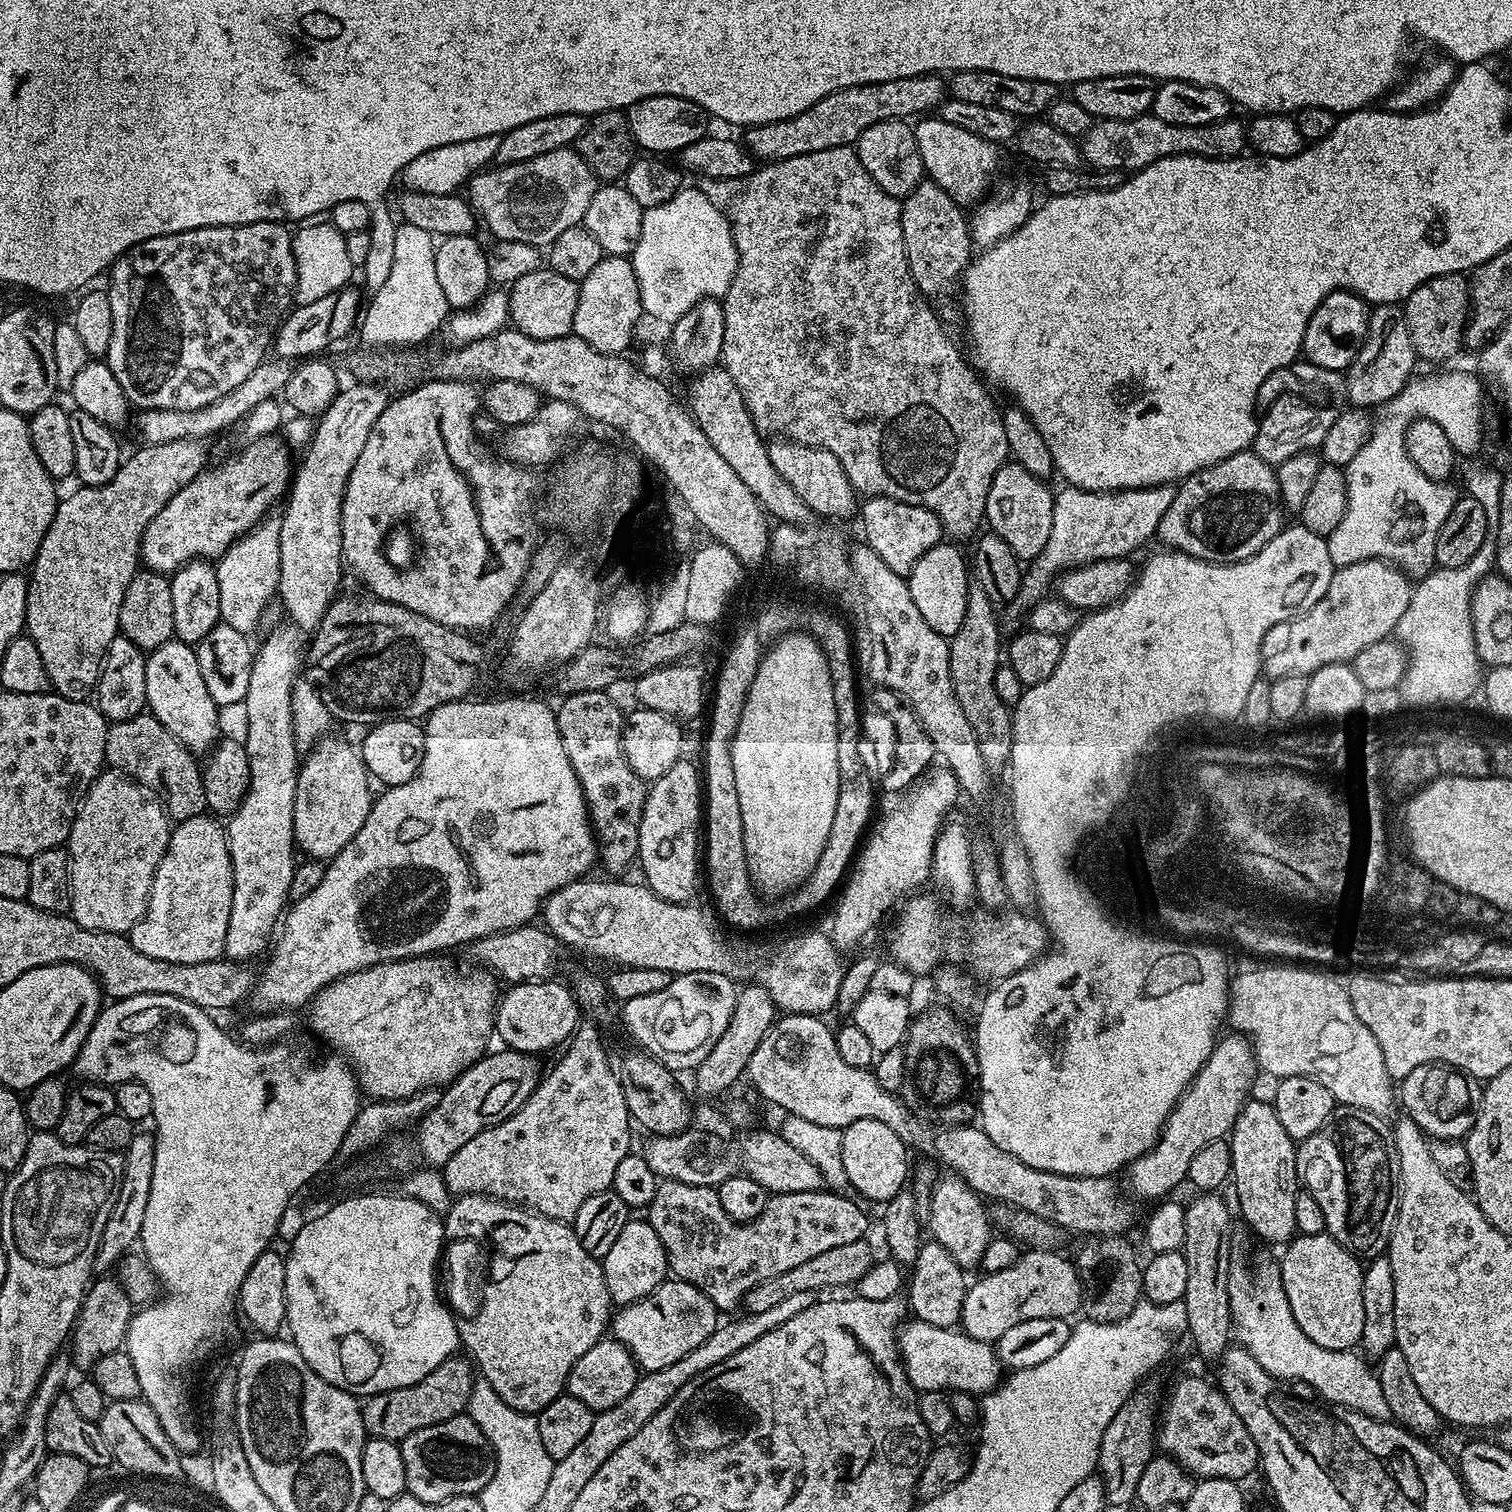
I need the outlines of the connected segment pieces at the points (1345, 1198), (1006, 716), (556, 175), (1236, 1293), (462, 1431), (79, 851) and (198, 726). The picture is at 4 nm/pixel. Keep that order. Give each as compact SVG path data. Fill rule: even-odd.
M1347 1106L1337 1107L1332 1115L1329 1116L1328 1121L1325 1122L1317 1132L1307 1136L1305 1140L1299 1141L1296 1150L1296 1169L1300 1172L1303 1187L1311 1196L1318 1198L1318 1206L1322 1206L1322 1214L1326 1214L1327 1235L1333 1236L1342 1247L1348 1249L1349 1252L1360 1258L1375 1258L1387 1253L1390 1234L1396 1221L1396 1211L1398 1210L1398 1202L1400 1201L1398 1191L1400 1167L1398 1166L1398 1154L1394 1146L1392 1129L1389 1121L1385 1119L1385 1117L1379 1116L1378 1114L1370 1114L1370 1110L1362 1110L1361 1108L1350 1108Z
M975 580L969 581L965 618L949 639L948 649L955 698L962 714L969 719L983 762L996 772L1011 761L1012 718L1009 707L998 696L995 688L995 674L1002 662L1002 642L1000 646L1000 630L994 611L995 605L987 598L982 586L978 586Z
M575 147L562 150L550 150L538 154L529 160L523 160L517 164L501 164L489 166L482 172L476 173L466 185L466 199L472 205L479 223L484 224L493 232L496 240L513 240L514 242L526 242L535 248L543 249L552 244L558 234L583 225L584 215L591 199L598 187L596 173L592 171L584 159L580 157Z
M1240 1250L1233 1251L1228 1293L1230 1294L1230 1310L1232 1311L1235 1339L1238 1341L1239 1347L1246 1349L1258 1362L1258 1366L1262 1366L1264 1372L1269 1372L1278 1380L1309 1384L1315 1390L1317 1397L1328 1401L1329 1404L1337 1404L1343 1408L1361 1412L1364 1416L1375 1420L1392 1420L1390 1402L1386 1402L1376 1373L1371 1367L1368 1369L1367 1362L1369 1363L1369 1361L1363 1355L1355 1356L1357 1353L1352 1350L1347 1352L1326 1350L1322 1346L1318 1346L1318 1342L1310 1342L1310 1338L1306 1338L1306 1334L1302 1334L1302 1326L1298 1326L1298 1322L1294 1322L1294 1310L1290 1310L1286 1290L1280 1281L1279 1267L1273 1261L1271 1264L1268 1260L1260 1260L1253 1268L1248 1268L1248 1260L1240 1253Z
M467 1414L426 1426L399 1441L402 1462L406 1462L407 1495L422 1502L442 1502L455 1496L476 1496L490 1482L496 1469L492 1443Z
M101 771L81 800L66 841L72 894L70 915L78 922L78 926L91 932L131 933L148 908L148 895L154 874L158 870L158 862L162 862L162 854L166 854L172 829L173 825L163 803L143 784L136 783L123 772Z
M175 638L167 640L147 653L144 665L147 711L156 716L158 722L162 722L162 726L174 734L174 738L181 740L189 752L207 753L221 739L219 720L222 712L206 690L195 647Z

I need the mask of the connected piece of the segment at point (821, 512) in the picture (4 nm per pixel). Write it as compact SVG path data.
M776 438L768 444L768 454L770 462L774 464L774 470L778 470L778 474L794 488L798 498L802 498L802 502L806 502L806 506L810 506L810 510L817 517L833 516L836 520L844 520L847 516L855 517L857 515L858 493L852 487L850 478L846 478L846 470L842 470L842 462L838 462L838 458L834 458L834 454L830 454L830 450L812 448L808 444L797 444L795 440L787 438Z

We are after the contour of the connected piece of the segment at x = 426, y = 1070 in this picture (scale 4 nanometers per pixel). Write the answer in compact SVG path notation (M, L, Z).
M433 954L431 956L415 956L409 960L391 960L385 964L375 964L369 968L363 968L357 972L341 976L339 980L330 982L312 997L310 1007L307 1009L307 1011L309 1010L309 1026L336 1051L333 1053L339 1054L351 1065L365 1097L371 1098L373 1101L405 1100L407 1096L413 1096L421 1088L447 1086L457 1076L461 1076L474 1062L481 1060L489 1051L488 1039L493 1039L496 1022L496 1005L498 1003L498 991L496 992L497 977L487 970L463 972L462 969L455 968L450 961L444 959L448 958L440 954Z

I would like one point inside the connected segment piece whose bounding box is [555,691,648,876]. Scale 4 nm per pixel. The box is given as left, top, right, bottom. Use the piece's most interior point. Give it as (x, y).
(590, 724)

